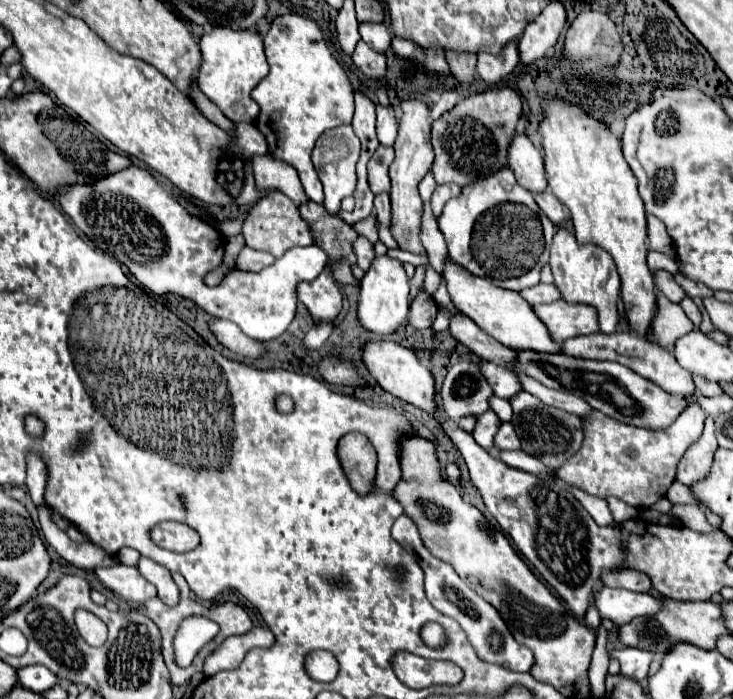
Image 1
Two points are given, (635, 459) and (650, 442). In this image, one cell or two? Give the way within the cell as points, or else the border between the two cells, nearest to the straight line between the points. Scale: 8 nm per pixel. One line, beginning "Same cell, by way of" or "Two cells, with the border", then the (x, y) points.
Same cell, by way of (647, 454)

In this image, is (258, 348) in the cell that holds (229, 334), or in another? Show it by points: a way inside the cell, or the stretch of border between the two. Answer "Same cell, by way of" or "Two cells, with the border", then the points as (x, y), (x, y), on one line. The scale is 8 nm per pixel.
Same cell, by way of (243, 342)

